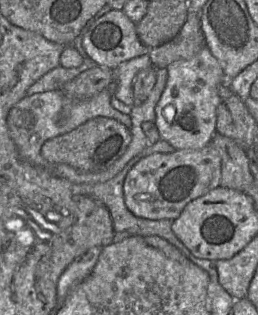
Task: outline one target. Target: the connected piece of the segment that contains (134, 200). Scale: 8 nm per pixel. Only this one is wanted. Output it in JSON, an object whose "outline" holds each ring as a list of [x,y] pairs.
{"outline":[[[212,142],[202,149],[153,153],[136,163],[123,182],[124,203],[137,217],[174,220],[192,200],[205,195],[221,182],[221,158]]]}

